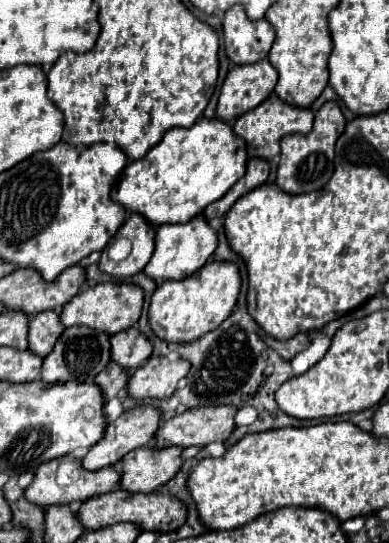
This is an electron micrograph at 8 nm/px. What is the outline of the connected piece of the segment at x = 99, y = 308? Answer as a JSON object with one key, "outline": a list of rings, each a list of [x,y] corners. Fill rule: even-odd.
{"outline":[[[97,283],[91,287],[85,287],[81,293],[77,293],[61,311],[61,321],[65,327],[71,325],[87,325],[97,331],[109,331],[109,335],[119,333],[123,329],[133,327],[143,309],[143,289],[139,285],[131,283]]]}

